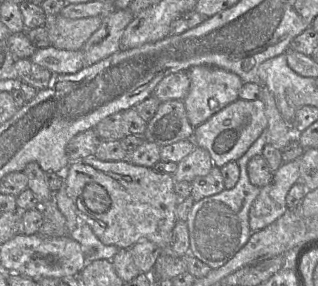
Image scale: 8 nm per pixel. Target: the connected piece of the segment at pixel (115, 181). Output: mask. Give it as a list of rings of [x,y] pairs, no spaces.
[[[91,156],[71,162],[62,177],[79,220],[88,224],[103,244],[130,249],[140,241],[151,241],[162,250],[171,243],[180,201],[172,175],[126,160],[102,161]]]

